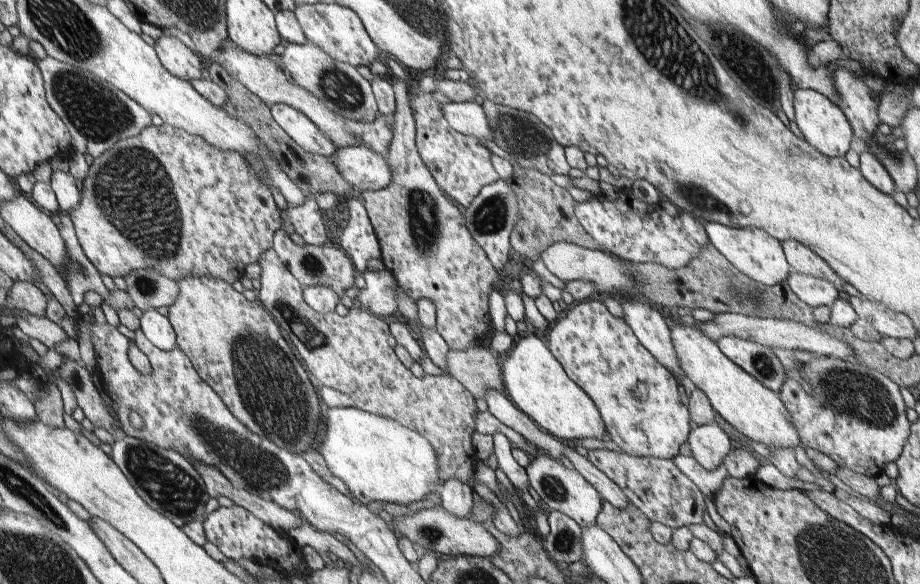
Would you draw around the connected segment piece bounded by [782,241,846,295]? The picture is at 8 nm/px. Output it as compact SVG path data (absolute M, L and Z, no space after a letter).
M785 241L782 244L792 270L819 279L826 279L839 290L840 294L846 294L845 280L813 250L796 241Z

